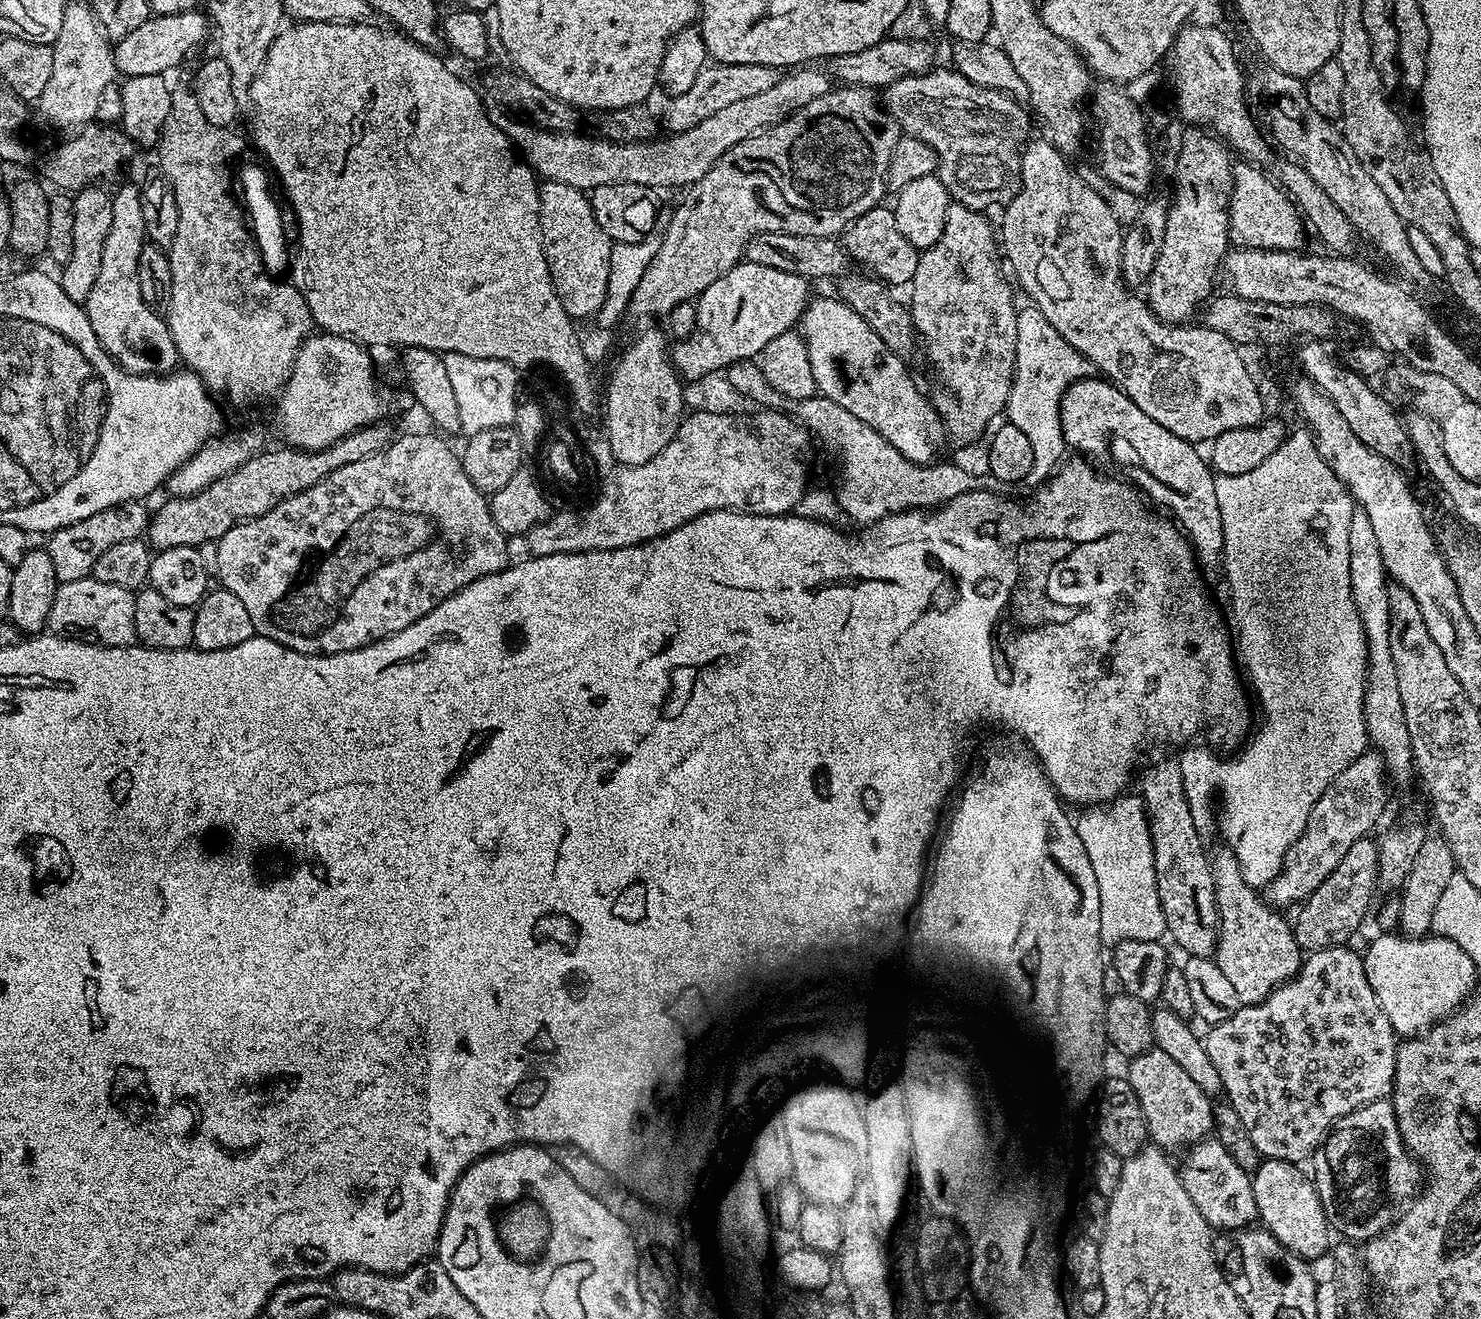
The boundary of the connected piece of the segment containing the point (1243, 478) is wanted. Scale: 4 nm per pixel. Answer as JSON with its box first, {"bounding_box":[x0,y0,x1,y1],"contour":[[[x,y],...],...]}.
{"bounding_box":[1178,431,1370,886],"contour":[[[1299,431],[1293,436],[1292,433],[1285,435],[1282,446],[1278,446],[1278,450],[1274,450],[1274,454],[1266,458],[1266,462],[1254,466],[1250,474],[1217,475],[1214,482],[1214,491],[1218,493],[1218,511],[1222,514],[1224,535],[1222,569],[1224,568],[1224,576],[1228,579],[1228,592],[1232,595],[1230,624],[1234,629],[1234,648],[1238,653],[1239,663],[1240,660],[1244,663],[1244,668],[1248,671],[1248,680],[1252,683],[1257,698],[1260,699],[1260,708],[1264,711],[1264,725],[1247,737],[1248,745],[1241,750],[1240,757],[1233,764],[1222,765],[1220,772],[1212,772],[1212,760],[1204,748],[1185,747],[1183,749],[1185,752],[1179,753],[1178,756],[1184,793],[1197,828],[1207,830],[1211,826],[1212,803],[1215,802],[1216,796],[1220,796],[1220,832],[1232,843],[1230,848],[1240,864],[1242,874],[1248,884],[1253,886],[1266,886],[1282,871],[1284,855],[1304,833],[1304,827],[1308,824],[1310,814],[1314,810],[1314,802],[1322,798],[1326,786],[1334,782],[1334,778],[1338,778],[1338,774],[1342,774],[1346,766],[1353,764],[1370,748],[1368,727],[1364,721],[1364,690],[1368,687],[1368,639],[1364,633],[1360,611],[1356,608],[1352,597],[1350,584],[1350,518],[1354,501],[1343,482],[1334,474],[1334,470],[1330,470],[1330,466],[1325,464],[1321,456],[1317,456],[1316,443],[1312,441],[1311,432]]]}

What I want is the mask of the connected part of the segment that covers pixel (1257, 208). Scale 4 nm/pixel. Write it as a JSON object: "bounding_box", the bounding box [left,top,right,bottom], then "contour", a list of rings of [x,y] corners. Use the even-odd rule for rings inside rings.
{"bounding_box":[1226,162,1306,252],"contour":[[[1240,162],[1234,168],[1234,183],[1226,200],[1228,235],[1241,248],[1269,248],[1271,252],[1295,252],[1303,249],[1306,221],[1296,201],[1283,188],[1272,184],[1259,167]]]}

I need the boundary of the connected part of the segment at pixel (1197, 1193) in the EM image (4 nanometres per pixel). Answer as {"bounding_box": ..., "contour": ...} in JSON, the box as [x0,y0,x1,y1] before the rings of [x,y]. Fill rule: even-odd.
{"bounding_box":[1179,1138,1260,1230],"contour":[[[1205,1138],[1199,1144],[1187,1149],[1188,1157],[1184,1160],[1184,1168],[1179,1169],[1182,1186],[1186,1186],[1186,1194],[1198,1206],[1202,1218],[1213,1230],[1232,1228],[1231,1230],[1247,1230],[1257,1223],[1260,1211],[1254,1202],[1252,1177],[1238,1166],[1226,1145],[1216,1138]]]}

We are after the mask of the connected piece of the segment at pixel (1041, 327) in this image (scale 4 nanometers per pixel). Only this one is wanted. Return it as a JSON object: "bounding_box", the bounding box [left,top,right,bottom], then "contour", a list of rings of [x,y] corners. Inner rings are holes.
{"bounding_box":[1006,304,1091,490],"contour":[[[1033,304],[1021,307],[1016,313],[1017,345],[1015,346],[1015,374],[1006,409],[1007,421],[1021,430],[1033,448],[1034,463],[1026,478],[1025,487],[1035,490],[1044,484],[1063,459],[1066,452],[1061,428],[1061,398],[1069,384],[1087,379],[1091,364],[1074,350],[1050,325],[1046,316]]]}

